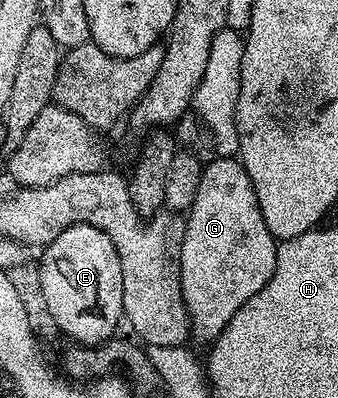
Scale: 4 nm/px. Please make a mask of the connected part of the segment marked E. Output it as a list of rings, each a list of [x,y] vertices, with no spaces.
[[[76,223],[63,229],[63,233],[59,233],[59,237],[55,237],[55,241],[51,241],[40,255],[41,299],[54,325],[69,341],[86,347],[96,347],[114,338],[118,334],[117,326],[123,323],[123,265],[119,265],[119,253],[115,253],[111,237],[91,225]]]

